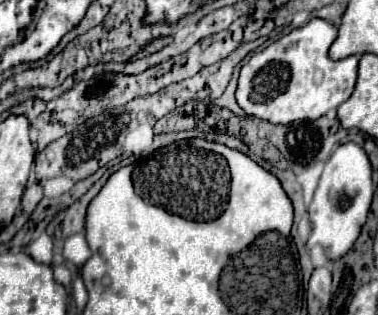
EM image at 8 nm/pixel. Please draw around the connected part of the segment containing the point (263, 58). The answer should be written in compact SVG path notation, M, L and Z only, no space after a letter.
M312 18L306 26L292 30L274 44L260 52L242 66L236 100L238 106L272 124L290 124L294 120L316 120L330 108L338 108L350 98L356 84L358 56L344 60L330 60L328 48L336 40L338 28L326 20Z

